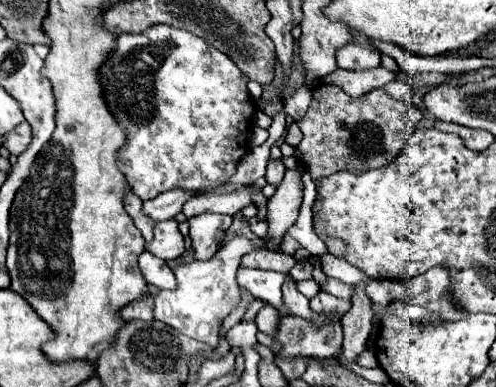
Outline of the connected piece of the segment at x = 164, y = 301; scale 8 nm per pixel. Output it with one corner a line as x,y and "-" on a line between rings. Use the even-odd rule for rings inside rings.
244,236
232,238
228,244
224,244
214,258
206,262
190,262
174,268
178,288
176,290
162,290
154,302
154,316
160,322
166,322
168,326
176,328
178,332
186,334
188,338
206,342
208,346
218,346
218,332
222,326
222,320
240,304
240,286
236,284
236,270
240,266
240,258
248,252
252,252
256,244

